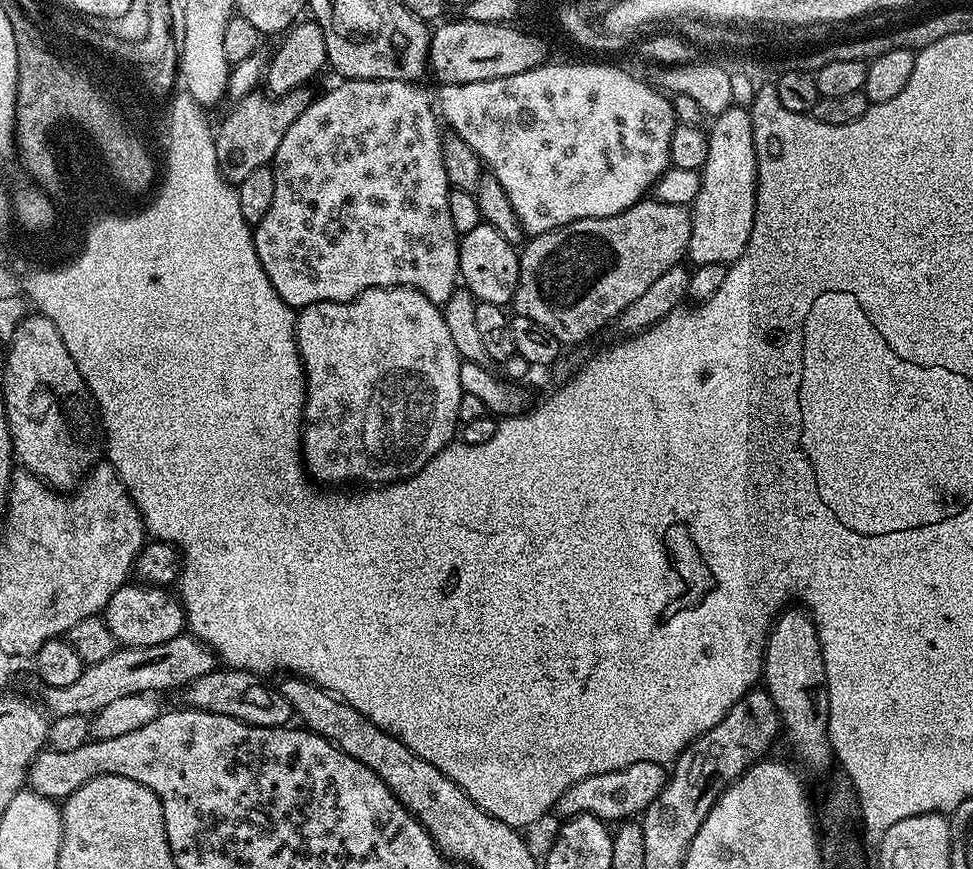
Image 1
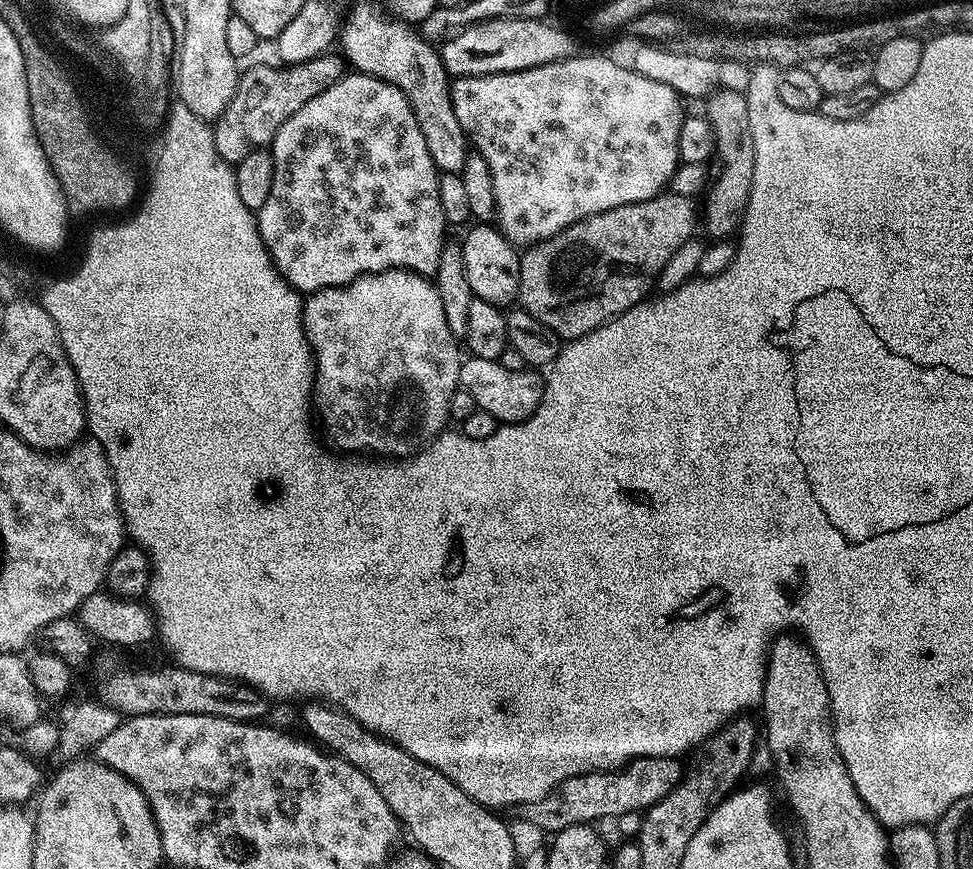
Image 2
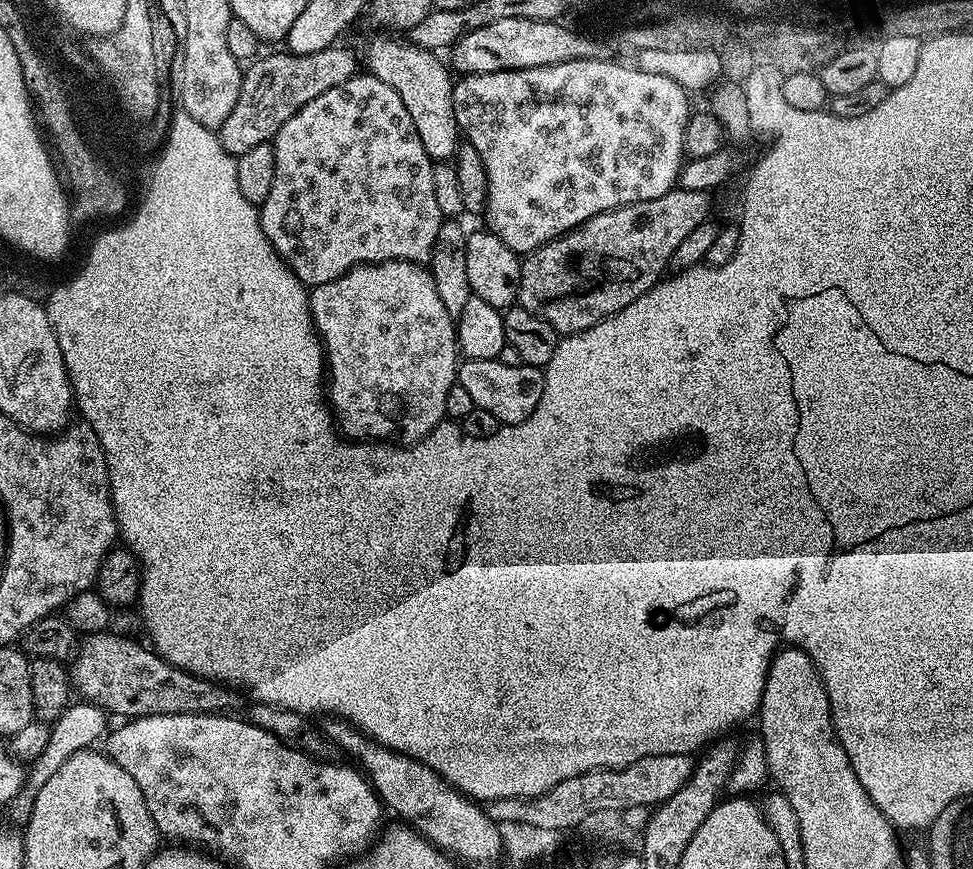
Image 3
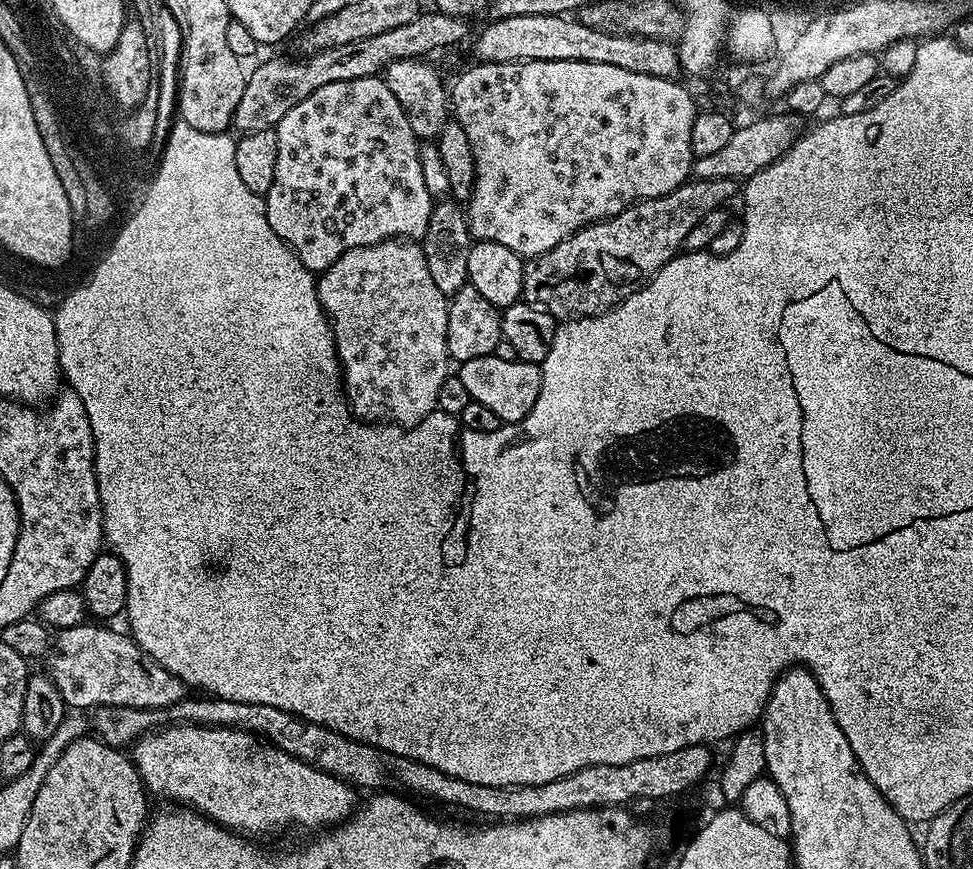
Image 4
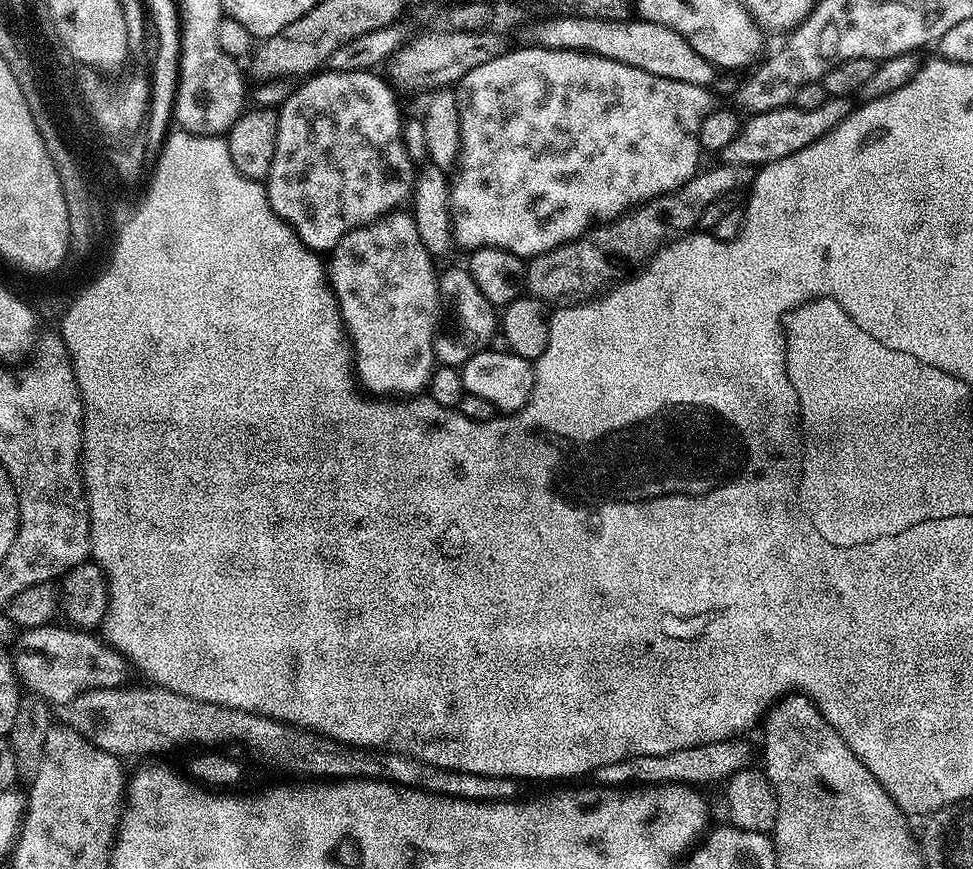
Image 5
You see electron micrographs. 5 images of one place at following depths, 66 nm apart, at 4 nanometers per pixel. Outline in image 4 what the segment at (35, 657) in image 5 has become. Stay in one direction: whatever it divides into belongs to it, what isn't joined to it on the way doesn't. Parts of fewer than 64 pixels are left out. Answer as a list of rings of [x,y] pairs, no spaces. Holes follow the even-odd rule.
[[[100,622],[61,628],[46,657],[46,674],[58,686],[65,705],[72,710],[95,710],[102,706],[159,708],[166,710],[189,695],[190,689],[146,654],[127,631],[115,632]]]

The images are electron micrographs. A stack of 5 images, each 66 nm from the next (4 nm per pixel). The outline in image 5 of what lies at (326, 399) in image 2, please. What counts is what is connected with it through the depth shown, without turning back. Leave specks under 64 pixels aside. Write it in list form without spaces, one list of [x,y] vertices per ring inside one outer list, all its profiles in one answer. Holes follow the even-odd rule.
[[[402,213],[390,214],[359,231],[347,233],[326,260],[328,282],[336,296],[336,305],[340,308],[344,330],[354,353],[355,379],[365,393],[373,392],[368,394],[376,398],[419,397],[432,383],[432,372],[438,366],[436,337],[442,324],[438,271],[432,265],[434,258],[426,246],[422,246],[422,238],[418,238],[415,220]]]

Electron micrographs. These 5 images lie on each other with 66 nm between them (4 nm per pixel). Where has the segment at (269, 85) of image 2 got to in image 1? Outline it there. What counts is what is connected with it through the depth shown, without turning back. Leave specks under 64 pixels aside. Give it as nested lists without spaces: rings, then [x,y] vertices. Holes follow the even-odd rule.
[[[301,86],[275,98],[257,90],[248,96],[239,97],[233,103],[236,105],[229,110],[228,117],[221,122],[220,128],[218,124],[214,132],[218,170],[229,184],[240,184],[246,174],[271,165],[282,138],[286,138],[286,130],[290,130],[298,114],[302,114],[302,110],[306,110],[308,103],[311,103],[312,96],[307,90],[307,87]]]

